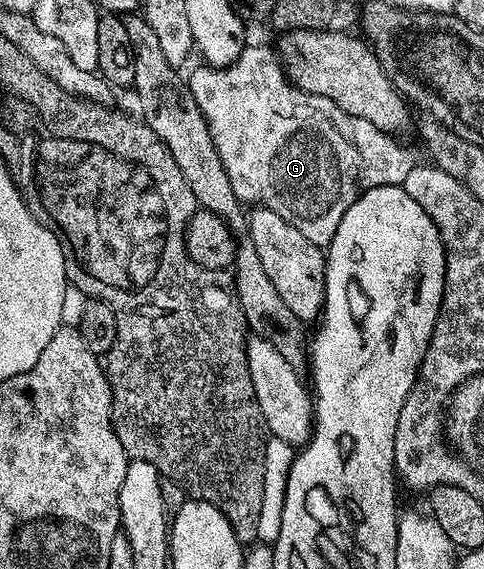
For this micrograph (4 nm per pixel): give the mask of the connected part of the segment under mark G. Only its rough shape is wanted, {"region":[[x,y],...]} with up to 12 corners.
{"region":[[249,43],[187,84],[235,195],[328,247],[419,157]]}

